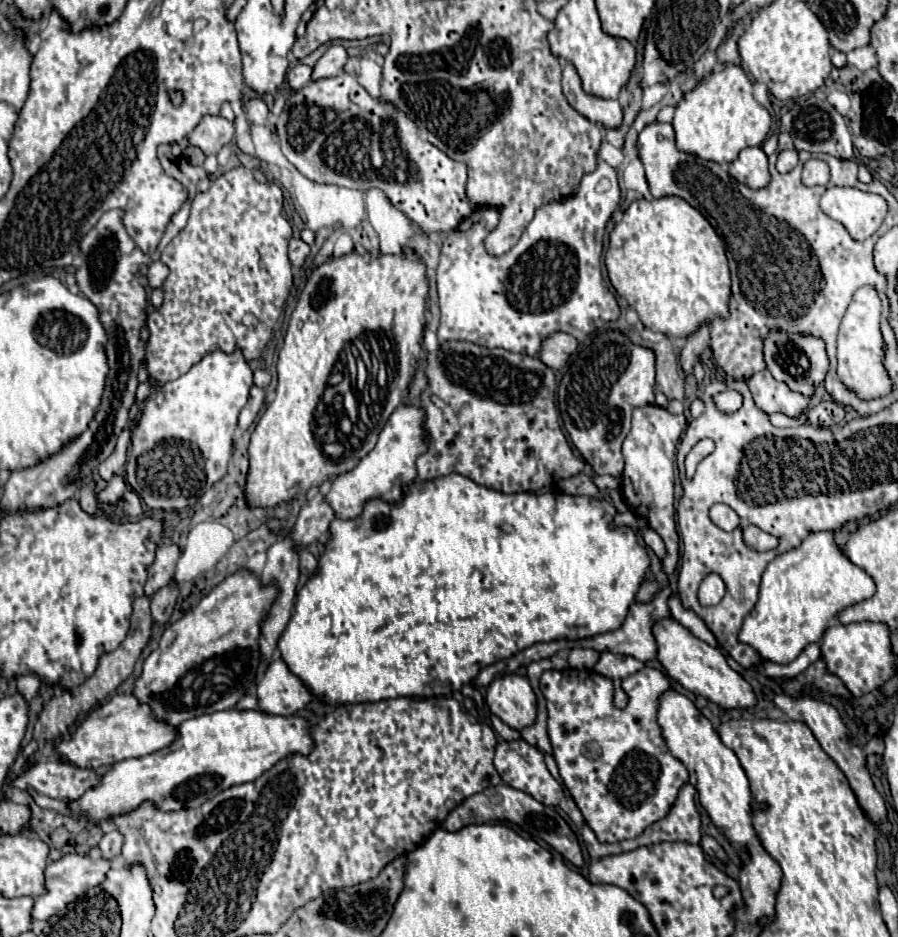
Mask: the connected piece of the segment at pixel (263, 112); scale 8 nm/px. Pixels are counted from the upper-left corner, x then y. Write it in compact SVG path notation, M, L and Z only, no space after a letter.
M252 99L246 103L246 109L248 109L248 119L256 125L268 125L268 107L262 99Z

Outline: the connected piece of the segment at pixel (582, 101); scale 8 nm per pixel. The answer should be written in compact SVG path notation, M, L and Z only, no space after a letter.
M566 61L562 71L562 91L568 99L568 103L586 119L594 123L602 123L604 127L618 127L622 123L622 107L618 101L602 99L596 95L590 95L582 89L580 75L576 67Z

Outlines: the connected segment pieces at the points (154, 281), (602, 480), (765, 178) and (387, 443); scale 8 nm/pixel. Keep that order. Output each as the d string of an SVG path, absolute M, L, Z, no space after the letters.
M154 261L150 265L150 271L148 271L148 283L150 283L150 287L158 289L164 283L166 275L168 275L168 267L162 261Z
M592 475L592 483L594 483L600 491L602 491L602 489L618 489L618 485L620 485L620 481L614 479L614 477L610 477L610 475L604 475L604 477Z
M746 147L740 155L730 163L730 175L752 189L766 187L770 183L768 173L768 157L760 147Z
M400 405L384 429L380 431L376 447L360 459L360 463L340 475L330 491L326 493L326 501L334 507L336 517L340 519L350 519L350 515L358 515L362 511L362 503L370 499L370 495L378 495L380 499L398 499L402 495L402 483L410 483L410 479L416 479L416 457L426 451L426 435L422 429L422 411L414 405Z

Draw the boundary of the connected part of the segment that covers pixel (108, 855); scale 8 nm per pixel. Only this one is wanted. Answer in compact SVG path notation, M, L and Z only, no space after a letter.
M118 829L104 833L104 837L102 837L102 841L100 841L98 847L100 847L104 859L108 859L108 861L118 859L122 855L120 853L120 849L122 849L122 833Z

